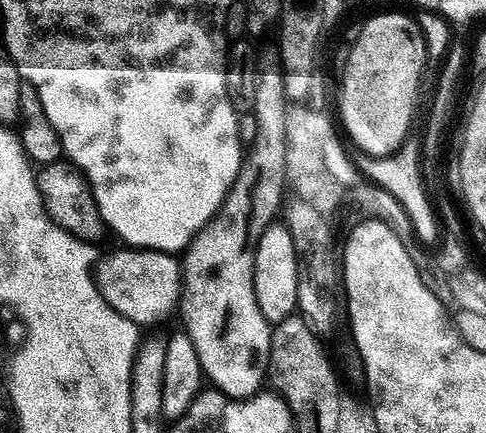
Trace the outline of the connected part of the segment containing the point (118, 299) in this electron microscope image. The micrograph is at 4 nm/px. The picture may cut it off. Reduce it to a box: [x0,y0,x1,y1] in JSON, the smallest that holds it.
[95,247,184,329]

